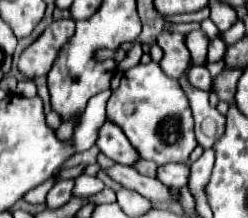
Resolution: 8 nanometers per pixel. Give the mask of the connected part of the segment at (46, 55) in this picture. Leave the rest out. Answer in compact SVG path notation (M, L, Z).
M70 18L54 20L42 32L42 36L22 52L18 60L20 74L24 74L26 78L46 76L58 56L58 50L72 38L72 34L74 34L74 20Z

